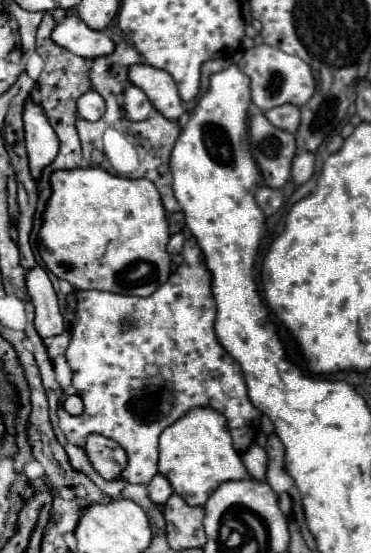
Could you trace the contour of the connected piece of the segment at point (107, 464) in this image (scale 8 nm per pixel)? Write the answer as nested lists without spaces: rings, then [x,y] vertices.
[[[88,435],[84,451],[88,453],[88,459],[92,461],[94,469],[108,481],[120,479],[124,467],[128,465],[128,457],[122,445],[104,435]]]

